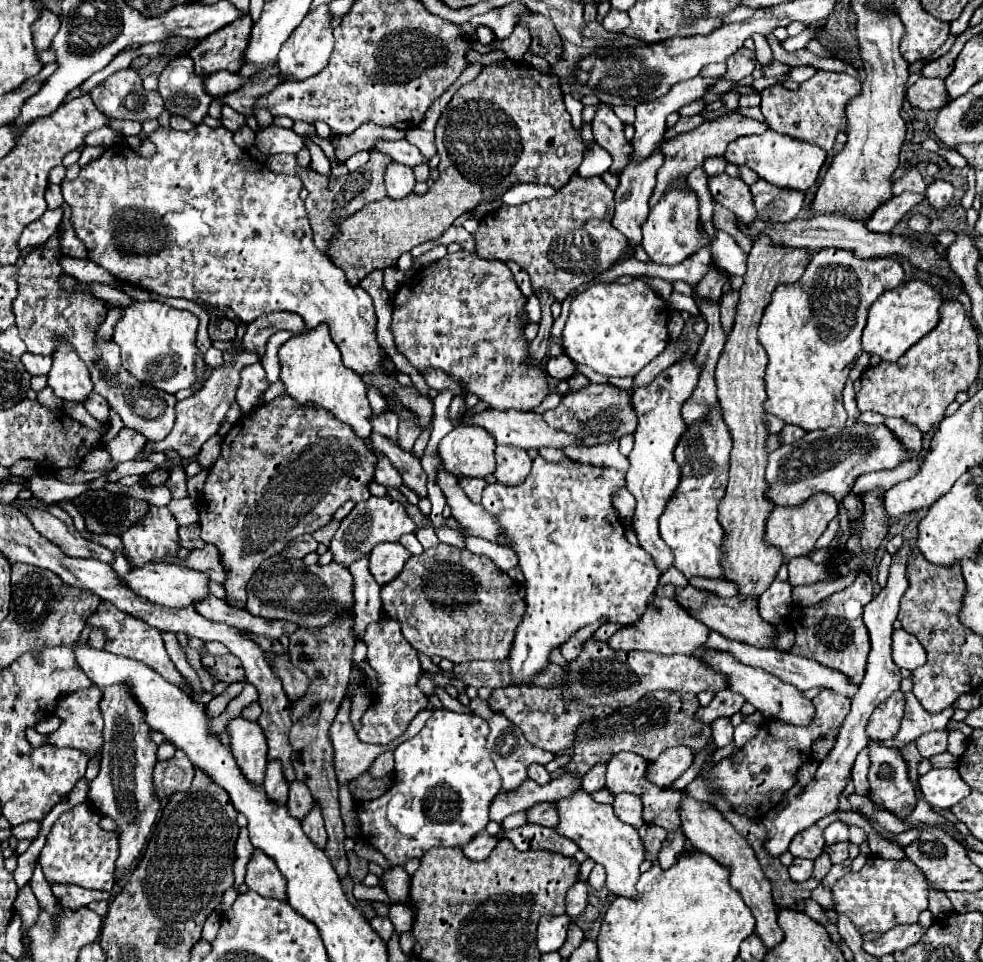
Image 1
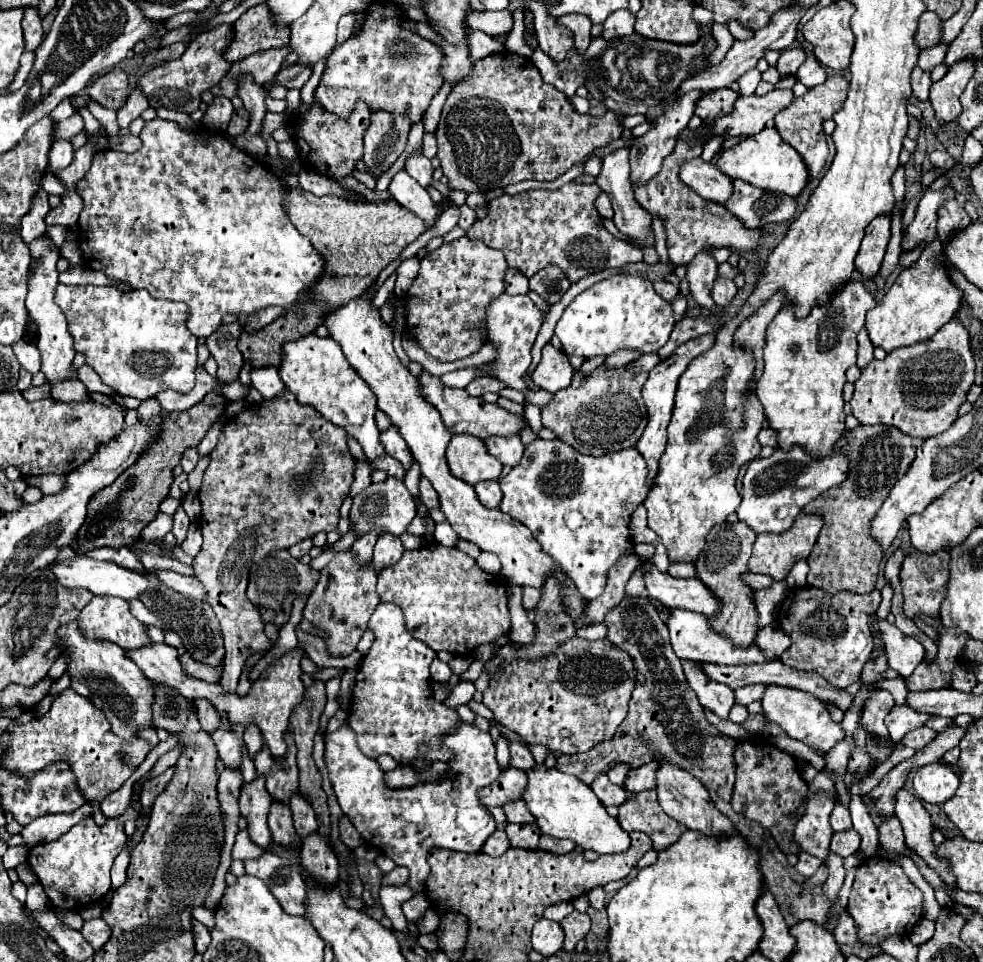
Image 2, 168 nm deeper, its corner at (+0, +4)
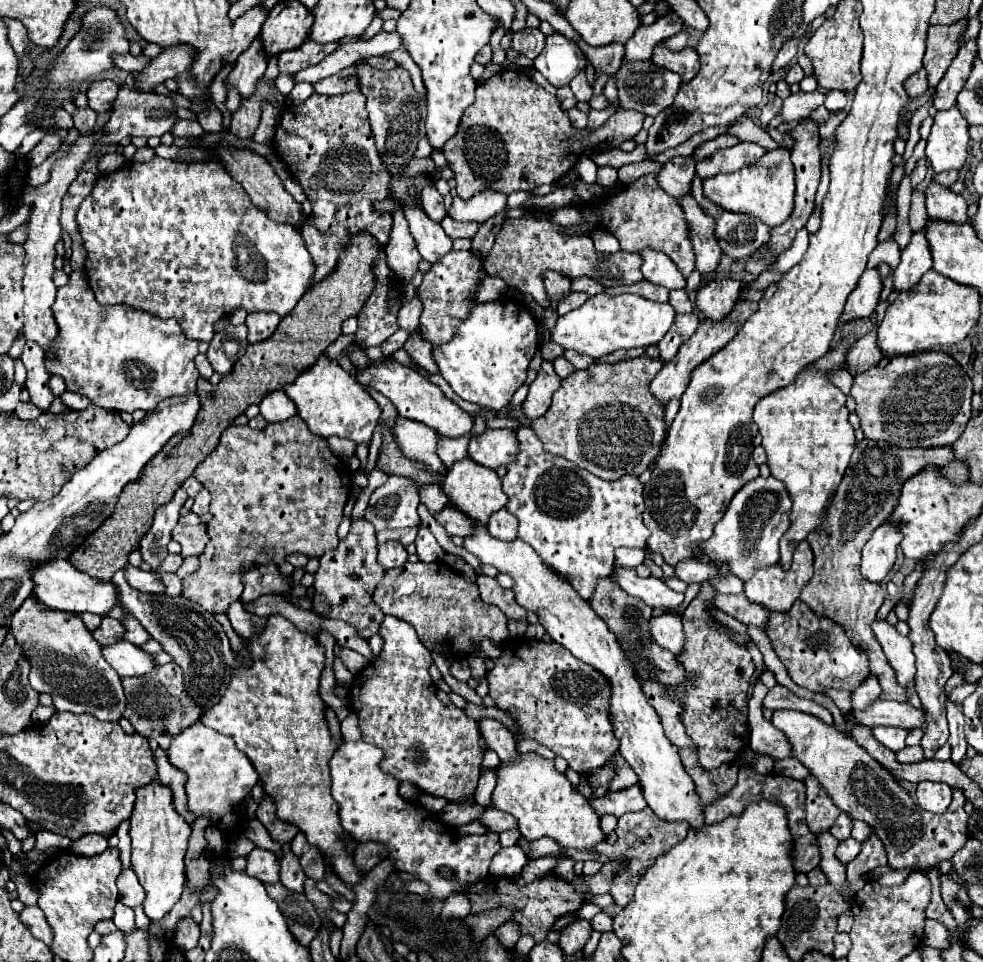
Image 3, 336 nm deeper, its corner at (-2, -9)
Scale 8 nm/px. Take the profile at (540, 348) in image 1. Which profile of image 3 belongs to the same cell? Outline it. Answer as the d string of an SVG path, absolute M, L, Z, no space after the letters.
M547 270L547 274L543 274L543 284L551 298L551 308L557 308L557 302L563 296L569 296L569 292L571 292L571 278L563 278L561 274L551 272L551 270Z

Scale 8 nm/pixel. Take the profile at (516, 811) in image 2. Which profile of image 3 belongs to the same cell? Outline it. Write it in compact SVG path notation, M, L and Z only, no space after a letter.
M493 806L487 808L487 810L481 814L479 822L481 822L487 830L491 830L491 832L505 832L505 830L517 828L517 820L515 820L513 816L503 814L501 810L497 810L497 808L493 808Z

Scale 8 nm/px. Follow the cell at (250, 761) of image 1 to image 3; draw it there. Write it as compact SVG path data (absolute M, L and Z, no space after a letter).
M255 848L247 856L247 872L265 884L275 884L279 882L279 860L273 852Z

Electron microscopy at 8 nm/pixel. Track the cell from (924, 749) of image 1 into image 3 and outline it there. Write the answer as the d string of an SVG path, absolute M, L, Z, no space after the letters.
M907 746L897 752L897 762L901 762L901 764L913 764L913 762L921 762L921 760L923 760L921 746Z

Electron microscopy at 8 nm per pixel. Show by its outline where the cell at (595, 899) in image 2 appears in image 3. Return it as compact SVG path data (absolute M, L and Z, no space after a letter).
M599 912L599 914L593 916L591 926L597 932L611 932L613 930L613 918L609 914L605 914L605 912Z

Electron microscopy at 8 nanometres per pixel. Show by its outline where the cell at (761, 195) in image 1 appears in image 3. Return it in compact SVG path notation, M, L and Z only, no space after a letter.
M721 214L715 222L715 238L721 246L721 254L731 260L741 260L751 256L759 246L769 240L769 226L757 222L755 218L745 218L741 214Z

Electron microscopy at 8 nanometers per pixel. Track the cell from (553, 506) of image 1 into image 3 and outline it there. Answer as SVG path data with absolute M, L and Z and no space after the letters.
M527 426L517 430L517 440L519 440L519 452L507 466L507 474L501 478L501 482L503 482L503 492L509 496L507 510L519 518L519 538L531 544L545 564L569 576L571 586L581 594L581 598L589 600L597 580L601 576L611 574L615 562L613 556L615 548L647 546L645 542L649 538L649 530L645 528L641 518L641 514L645 512L643 484L637 480L637 476L625 476L617 482L593 478L593 474L581 470L573 462L545 452L535 432Z

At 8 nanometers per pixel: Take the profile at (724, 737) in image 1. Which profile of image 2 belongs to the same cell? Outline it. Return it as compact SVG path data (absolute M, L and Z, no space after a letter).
M683 661L683 671L691 689L697 693L699 703L711 709L719 719L727 719L733 707L733 689L707 679L703 669L699 669L699 663L695 661Z

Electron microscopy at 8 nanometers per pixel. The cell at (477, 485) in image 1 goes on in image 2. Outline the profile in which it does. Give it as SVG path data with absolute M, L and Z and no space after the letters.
M497 481L475 483L475 493L485 507L499 507L499 501L501 501L501 495L503 495Z

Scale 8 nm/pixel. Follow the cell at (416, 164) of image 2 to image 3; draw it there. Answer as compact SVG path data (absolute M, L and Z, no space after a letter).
M427 186L421 194L421 206L425 210L425 214L435 220L435 222L441 222L445 216L447 216L447 210L443 206L443 196L437 192L435 186Z

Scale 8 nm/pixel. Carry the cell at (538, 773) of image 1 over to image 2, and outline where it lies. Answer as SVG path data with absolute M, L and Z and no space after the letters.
M511 741L511 765L523 771L531 771L535 767L535 759L525 745Z

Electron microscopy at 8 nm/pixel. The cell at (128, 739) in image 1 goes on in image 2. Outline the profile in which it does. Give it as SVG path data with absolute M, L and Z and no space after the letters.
M75 621L59 629L59 637L65 643L65 651L71 653L71 663L67 673L71 675L71 687L89 697L95 707L103 711L111 723L111 731L121 739L137 739L141 727L153 727L153 701L155 701L155 683L143 675L143 671L125 655L125 649L111 645L109 641L85 641L75 629Z

